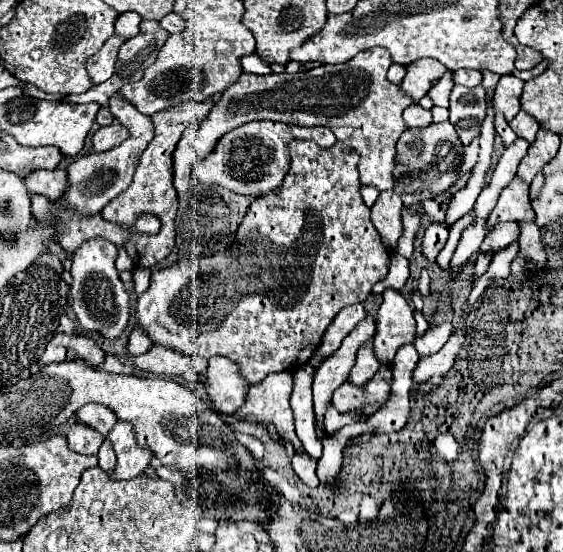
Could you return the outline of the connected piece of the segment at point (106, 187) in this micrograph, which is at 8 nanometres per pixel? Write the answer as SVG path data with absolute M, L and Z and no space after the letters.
M119 95L111 97L111 113L115 119L129 129L129 139L125 139L119 147L105 151L105 153L93 153L93 155L83 155L73 159L65 173L67 173L67 189L63 191L63 197L57 199L57 205L63 207L65 211L75 211L79 215L95 215L101 213L101 209L117 197L121 191L125 191L131 181L133 181L133 171L137 165L139 155L145 151L149 141L153 139L153 123L151 117L139 113L133 105L129 105L125 99Z

